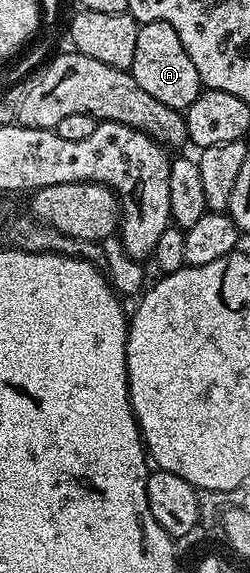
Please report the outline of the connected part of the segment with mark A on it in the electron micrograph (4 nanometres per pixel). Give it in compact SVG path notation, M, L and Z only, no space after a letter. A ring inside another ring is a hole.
M145 22L140 26L130 73L143 91L154 96L154 100L179 112L187 111L188 106L194 104L202 92L198 68L194 68L194 60L190 60L178 32L174 32L168 22Z

